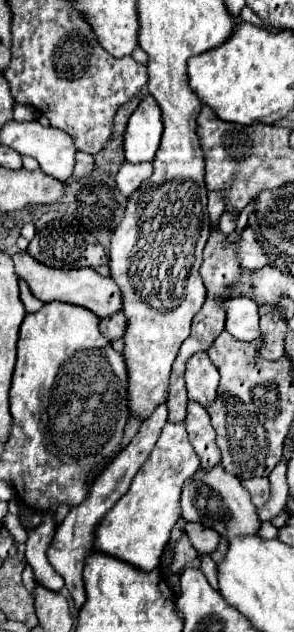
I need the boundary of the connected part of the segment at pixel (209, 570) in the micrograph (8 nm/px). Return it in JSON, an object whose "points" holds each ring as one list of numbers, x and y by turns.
{"points":[[201,556,201,558,203,558,201,570,203,570,205,578,209,580,209,584,217,590,217,588,219,588,219,584,217,584,217,564,211,560,211,556]]}

